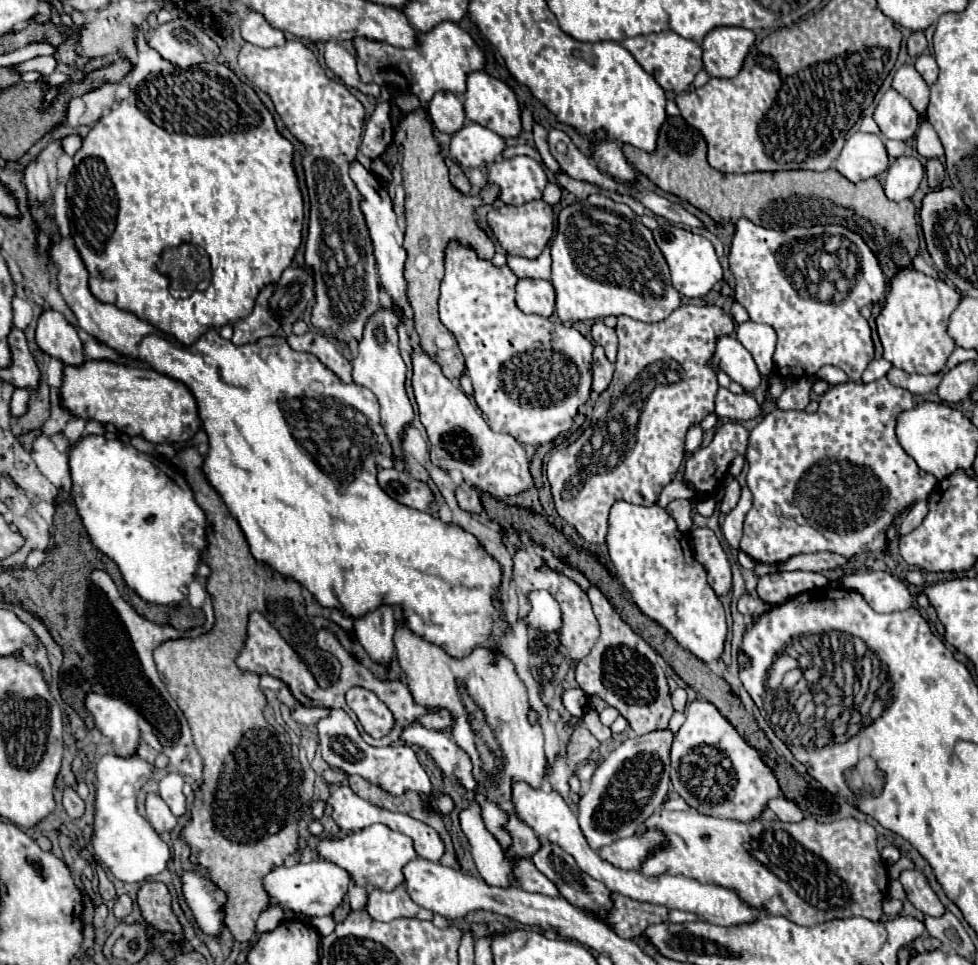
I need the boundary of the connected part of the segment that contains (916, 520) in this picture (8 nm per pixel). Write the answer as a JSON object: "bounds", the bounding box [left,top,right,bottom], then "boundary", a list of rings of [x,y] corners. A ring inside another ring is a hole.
{"bounds":[899,502,927,536],"boundary":[[[917,502],[917,504],[903,516],[901,526],[899,526],[899,534],[903,536],[903,534],[909,534],[911,530],[915,530],[915,528],[923,522],[925,516],[927,516],[927,502]]]}

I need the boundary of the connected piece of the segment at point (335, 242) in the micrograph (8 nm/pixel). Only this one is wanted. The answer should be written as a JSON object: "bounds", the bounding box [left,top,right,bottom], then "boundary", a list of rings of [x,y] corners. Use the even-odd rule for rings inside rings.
{"bounds":[239,40,381,348],"boundary":[[[287,40],[287,44],[279,48],[245,44],[239,52],[239,68],[249,82],[259,86],[273,100],[287,130],[305,146],[301,166],[311,200],[305,262],[315,272],[315,306],[311,322],[329,338],[347,342],[355,348],[367,318],[381,306],[373,246],[363,212],[359,210],[361,196],[349,178],[349,164],[355,160],[361,144],[365,108],[341,82],[325,74],[315,54],[299,40]],[[347,246],[355,250],[355,256],[339,256],[339,250],[343,252]]]}

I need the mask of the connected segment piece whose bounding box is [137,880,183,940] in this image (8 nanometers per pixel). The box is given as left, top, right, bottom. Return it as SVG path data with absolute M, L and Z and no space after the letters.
M143 882L143 888L139 890L139 908L143 914L143 920L151 926L155 926L159 932L173 932L177 940L183 940L181 924L177 922L175 912L171 910L171 894L163 882Z

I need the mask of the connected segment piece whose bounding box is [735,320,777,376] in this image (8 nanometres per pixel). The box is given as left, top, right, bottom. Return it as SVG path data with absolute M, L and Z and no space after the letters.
M743 322L735 330L737 340L751 352L757 368L761 374L771 376L773 374L773 352L777 334L771 326L759 324L759 322Z

